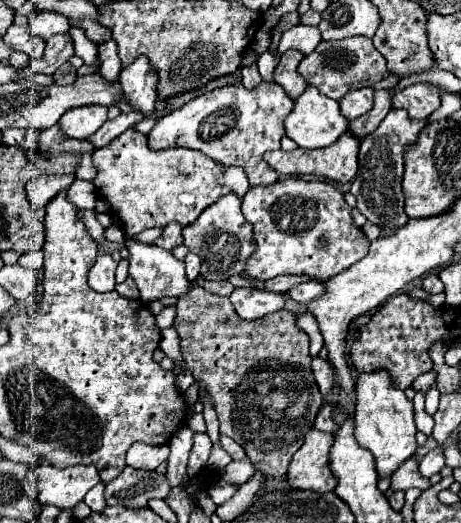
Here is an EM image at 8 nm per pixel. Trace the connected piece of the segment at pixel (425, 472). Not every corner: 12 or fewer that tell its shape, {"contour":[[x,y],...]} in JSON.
{"contour":[[442,448],[430,450],[420,462],[424,478],[444,468]]}

